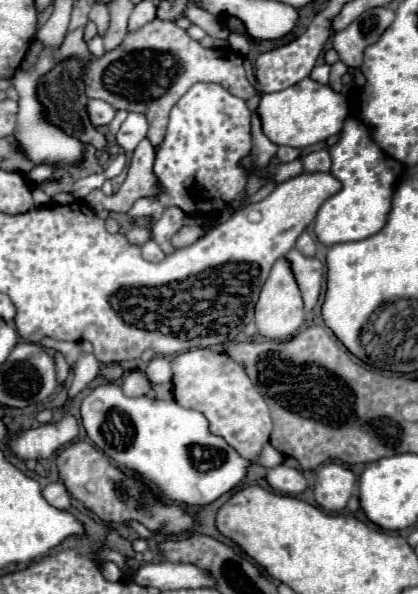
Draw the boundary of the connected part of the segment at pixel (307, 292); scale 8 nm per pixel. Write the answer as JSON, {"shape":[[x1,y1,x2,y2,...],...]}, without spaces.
{"shape":[[290,249,284,257,292,267,292,273,300,287,306,311,312,311,312,307,318,303,318,297,320,297,324,265,318,259,304,257,298,249]]}

